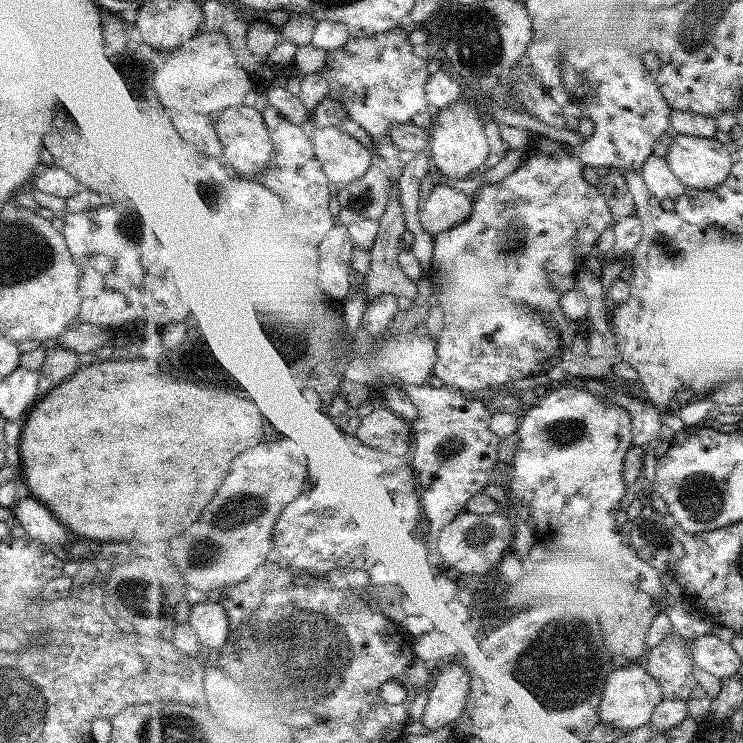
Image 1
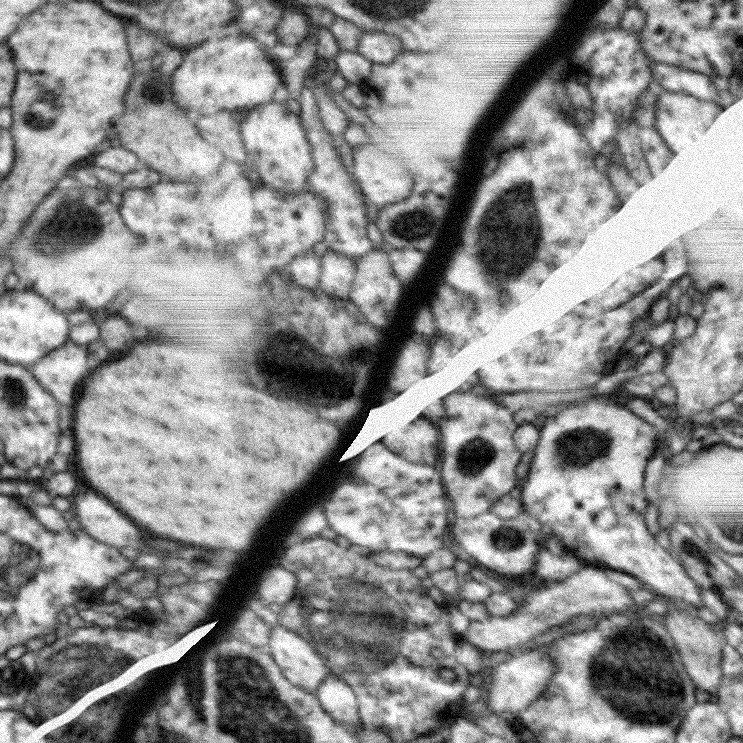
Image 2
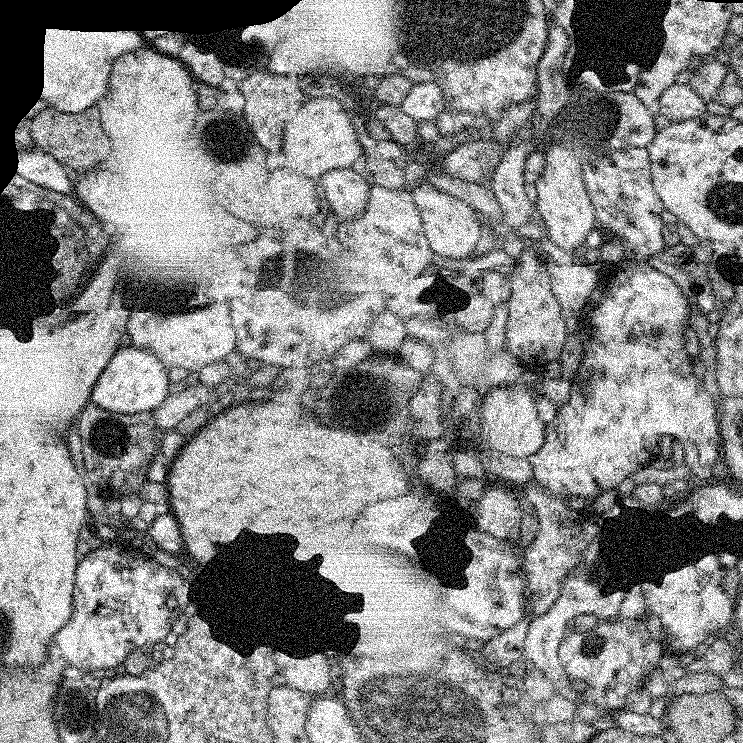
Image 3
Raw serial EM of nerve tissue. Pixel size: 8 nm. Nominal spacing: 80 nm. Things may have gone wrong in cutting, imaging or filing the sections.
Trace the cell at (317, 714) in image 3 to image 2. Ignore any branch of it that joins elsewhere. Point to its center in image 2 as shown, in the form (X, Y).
(299, 662)

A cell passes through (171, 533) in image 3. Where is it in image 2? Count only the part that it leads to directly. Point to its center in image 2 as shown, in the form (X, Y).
(105, 524)

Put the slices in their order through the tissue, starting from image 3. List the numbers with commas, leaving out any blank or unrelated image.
3, 1, 2

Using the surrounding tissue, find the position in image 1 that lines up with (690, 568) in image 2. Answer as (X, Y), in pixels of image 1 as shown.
(644, 547)

